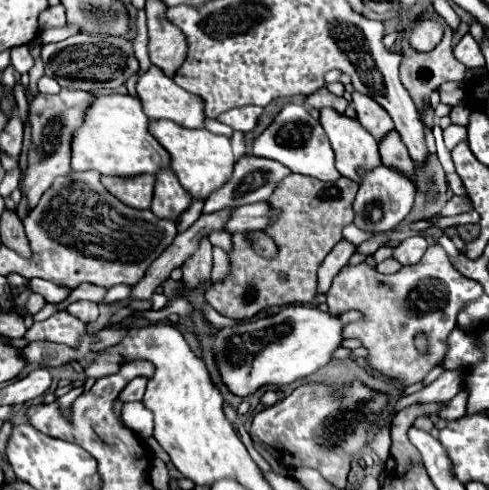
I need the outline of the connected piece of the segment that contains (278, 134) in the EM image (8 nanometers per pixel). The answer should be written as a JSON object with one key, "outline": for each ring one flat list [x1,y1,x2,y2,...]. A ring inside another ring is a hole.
{"outline":[[289,103,281,109,281,113,273,119,273,123,255,139,253,143,253,155,279,161,291,173,315,177,319,181,335,181,341,175,335,171,335,155,331,149,331,143,323,131,323,127,311,117,305,105]]}

